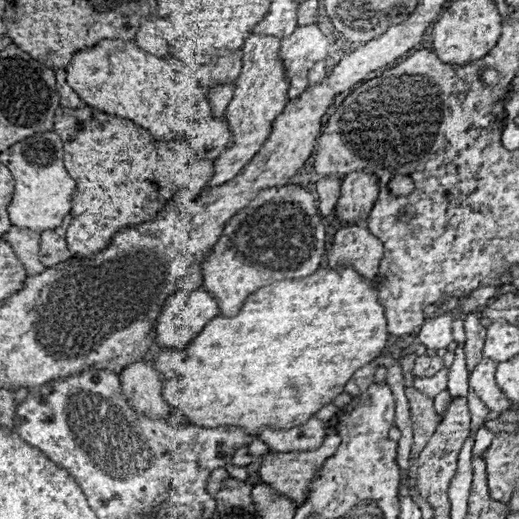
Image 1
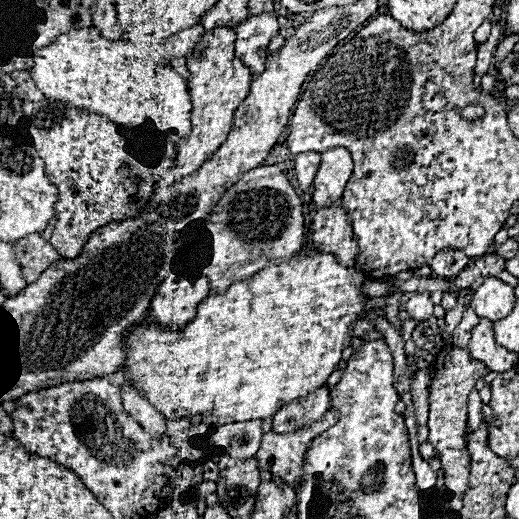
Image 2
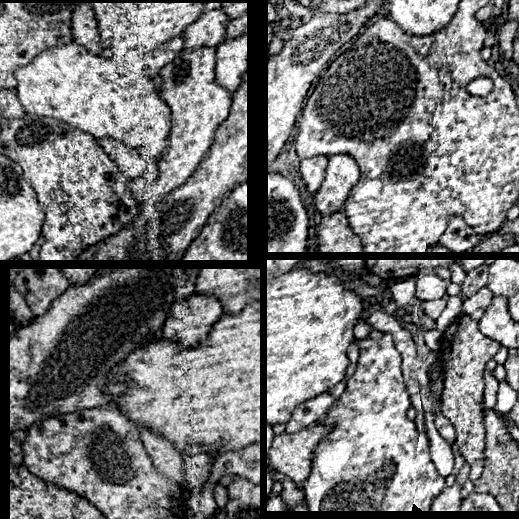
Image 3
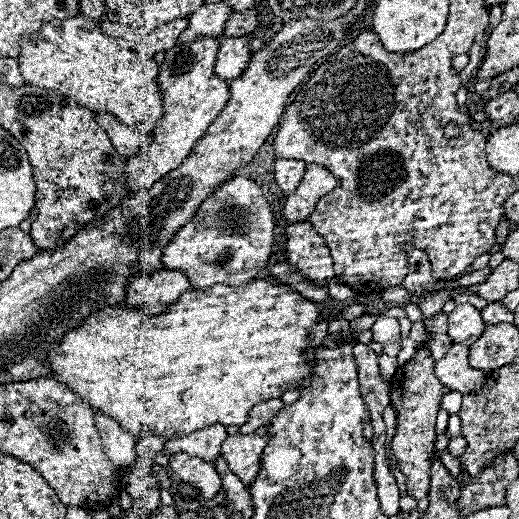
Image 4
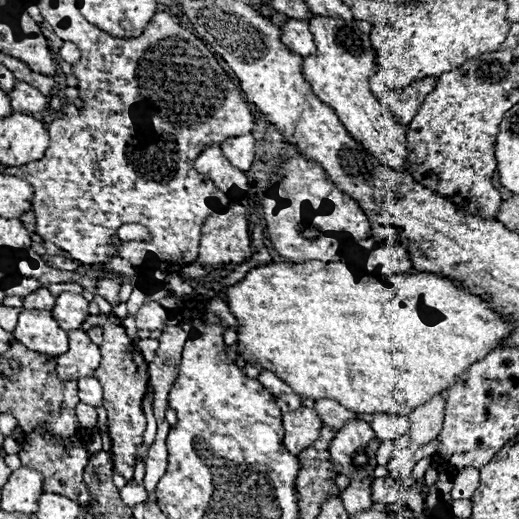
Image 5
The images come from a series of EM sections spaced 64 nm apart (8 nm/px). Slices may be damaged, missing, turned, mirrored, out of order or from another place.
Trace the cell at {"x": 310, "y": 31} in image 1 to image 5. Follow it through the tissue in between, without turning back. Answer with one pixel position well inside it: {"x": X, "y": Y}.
{"x": 295, "y": 37}

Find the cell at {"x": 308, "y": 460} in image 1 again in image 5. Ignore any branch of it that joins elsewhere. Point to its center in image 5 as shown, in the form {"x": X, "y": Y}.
{"x": 300, "y": 426}

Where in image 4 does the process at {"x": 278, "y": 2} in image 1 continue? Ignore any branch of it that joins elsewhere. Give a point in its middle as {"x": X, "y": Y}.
{"x": 207, "y": 22}

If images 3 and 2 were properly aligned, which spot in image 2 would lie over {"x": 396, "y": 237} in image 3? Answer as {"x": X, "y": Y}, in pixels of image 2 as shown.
{"x": 388, "y": 234}

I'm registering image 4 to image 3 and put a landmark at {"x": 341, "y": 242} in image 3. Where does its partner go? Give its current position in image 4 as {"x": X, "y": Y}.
{"x": 309, "y": 250}

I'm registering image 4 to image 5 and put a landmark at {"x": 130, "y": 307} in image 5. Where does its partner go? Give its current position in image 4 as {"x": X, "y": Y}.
{"x": 405, "y": 325}

